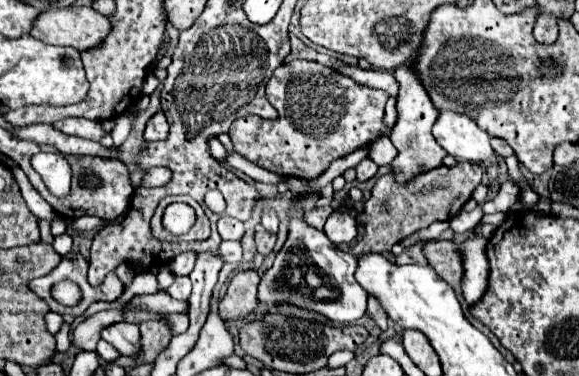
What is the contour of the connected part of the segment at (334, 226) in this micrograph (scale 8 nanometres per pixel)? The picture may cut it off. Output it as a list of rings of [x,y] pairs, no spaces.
[[[333,213],[325,223],[325,235],[333,243],[349,243],[357,235],[357,221],[351,215]]]

